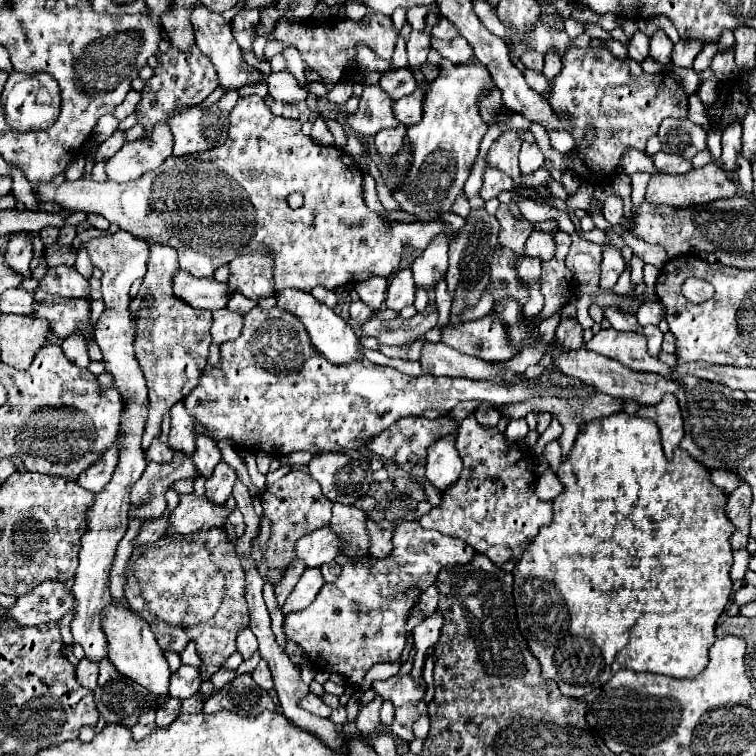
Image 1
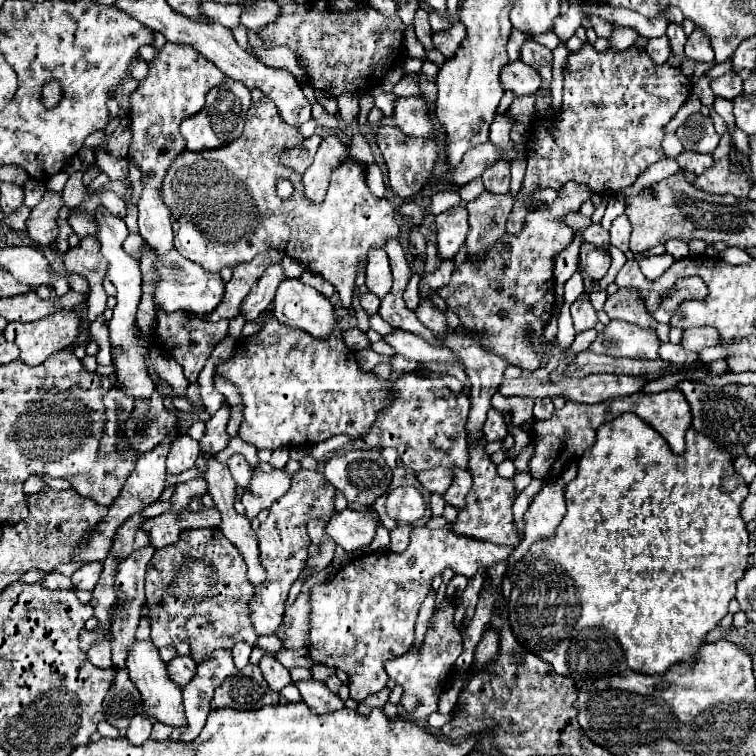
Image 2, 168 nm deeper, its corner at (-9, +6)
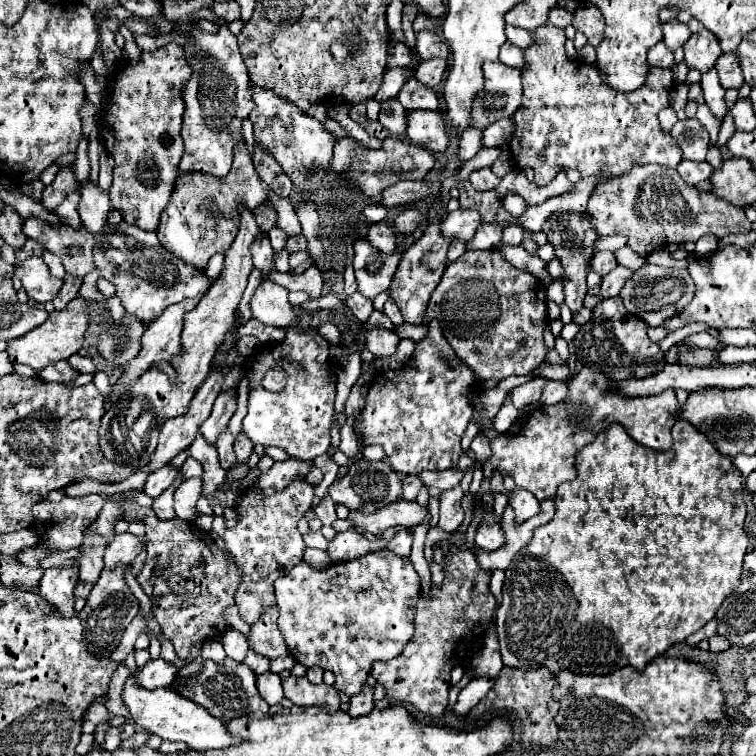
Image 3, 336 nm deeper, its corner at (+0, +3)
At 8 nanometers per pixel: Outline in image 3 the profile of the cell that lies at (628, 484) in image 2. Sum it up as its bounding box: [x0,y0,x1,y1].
[497,420,749,674]

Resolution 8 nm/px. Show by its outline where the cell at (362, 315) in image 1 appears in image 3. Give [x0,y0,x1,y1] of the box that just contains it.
[347,292,373,322]

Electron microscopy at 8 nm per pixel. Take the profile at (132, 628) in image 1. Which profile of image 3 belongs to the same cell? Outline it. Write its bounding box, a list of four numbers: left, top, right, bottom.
[123,678,241,750]

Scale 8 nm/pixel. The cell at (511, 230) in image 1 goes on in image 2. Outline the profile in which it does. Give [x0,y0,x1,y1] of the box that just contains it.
[506,43,692,235]

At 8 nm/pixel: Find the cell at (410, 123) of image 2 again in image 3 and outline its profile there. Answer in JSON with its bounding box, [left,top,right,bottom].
[407,110,449,152]

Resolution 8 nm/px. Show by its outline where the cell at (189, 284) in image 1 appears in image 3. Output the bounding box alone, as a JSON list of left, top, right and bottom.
[93,222,211,322]

